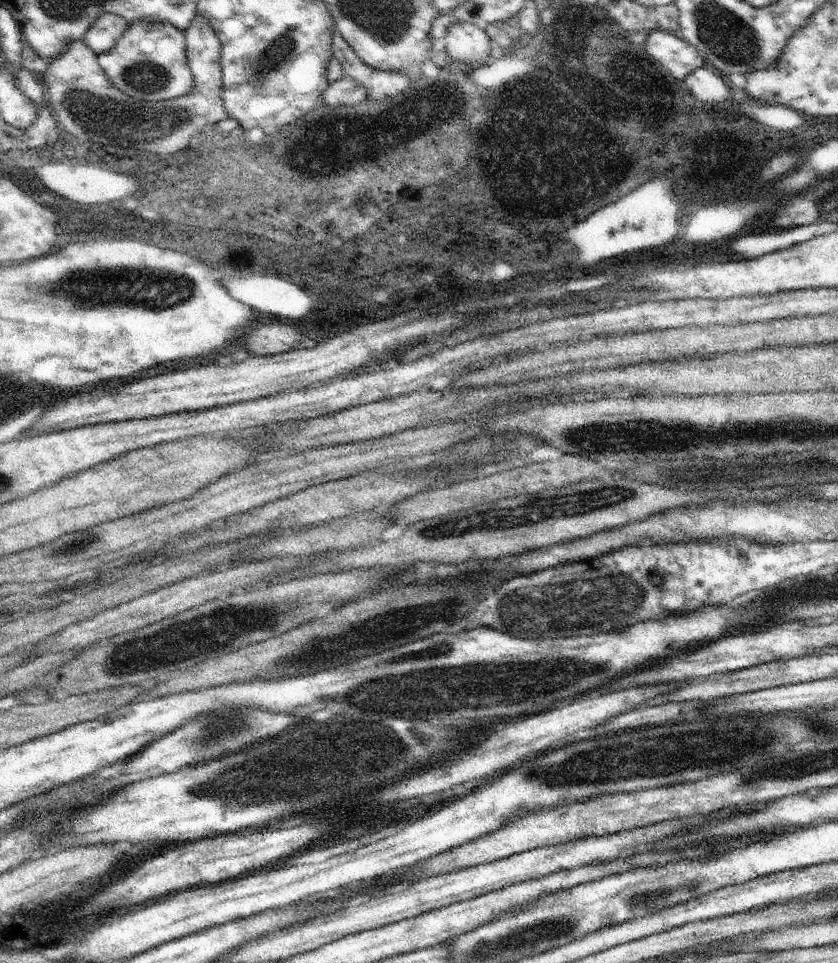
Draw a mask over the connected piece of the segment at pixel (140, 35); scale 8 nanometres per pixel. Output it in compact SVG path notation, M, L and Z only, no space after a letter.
M137 23L128 26L126 33L110 52L97 56L97 62L110 83L122 93L142 101L168 101L186 95L194 87L193 75L187 64L185 32L174 29L169 23Z

